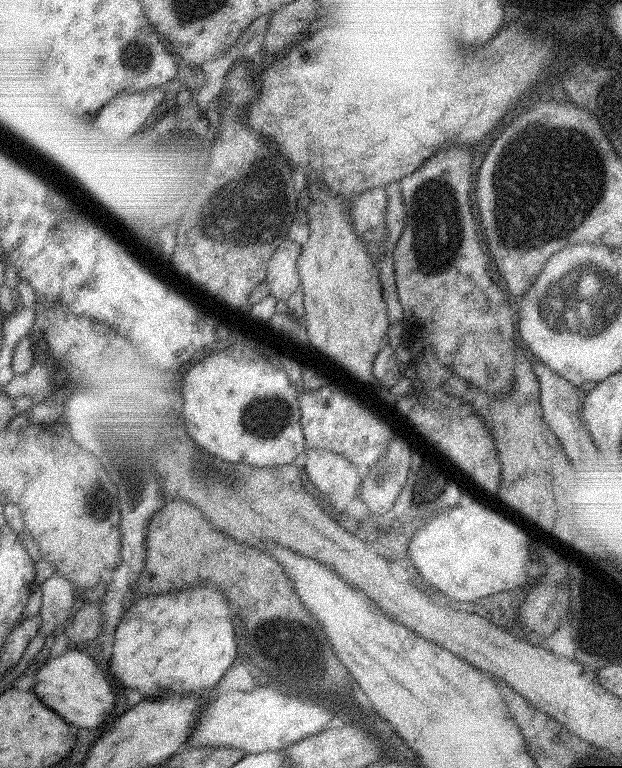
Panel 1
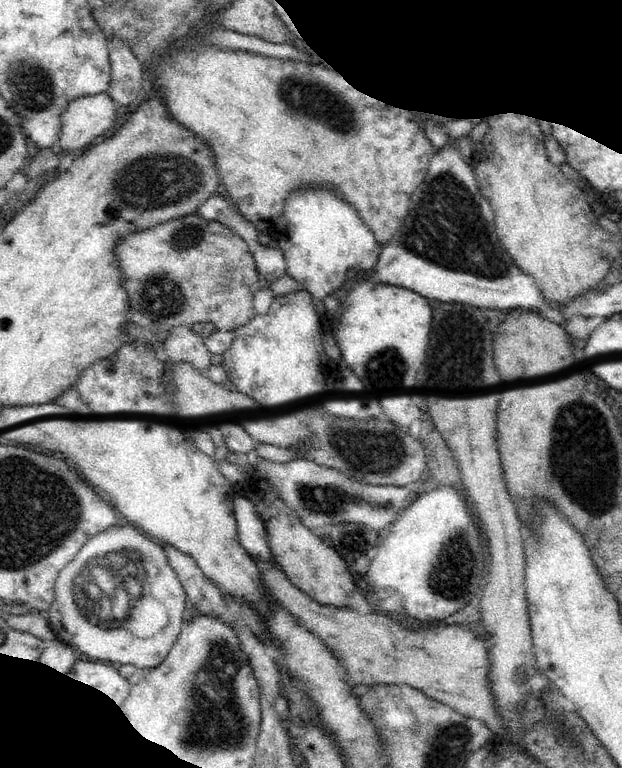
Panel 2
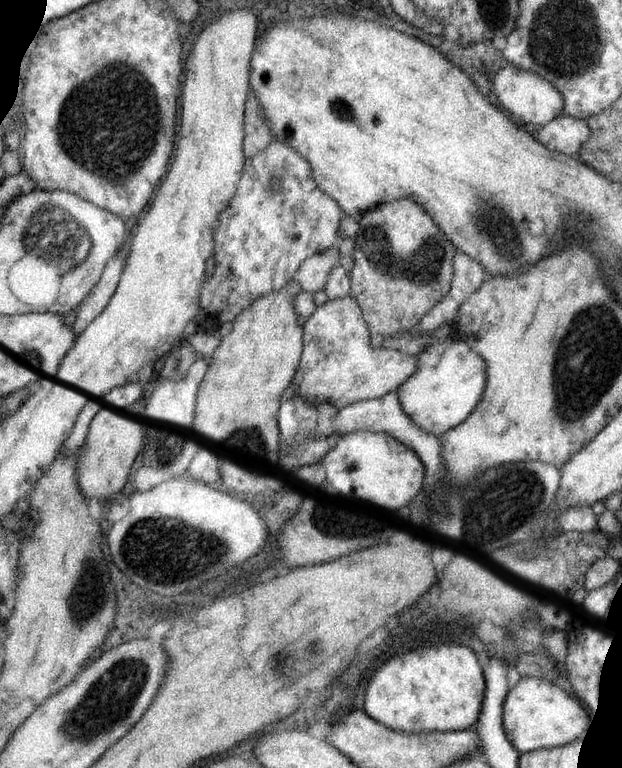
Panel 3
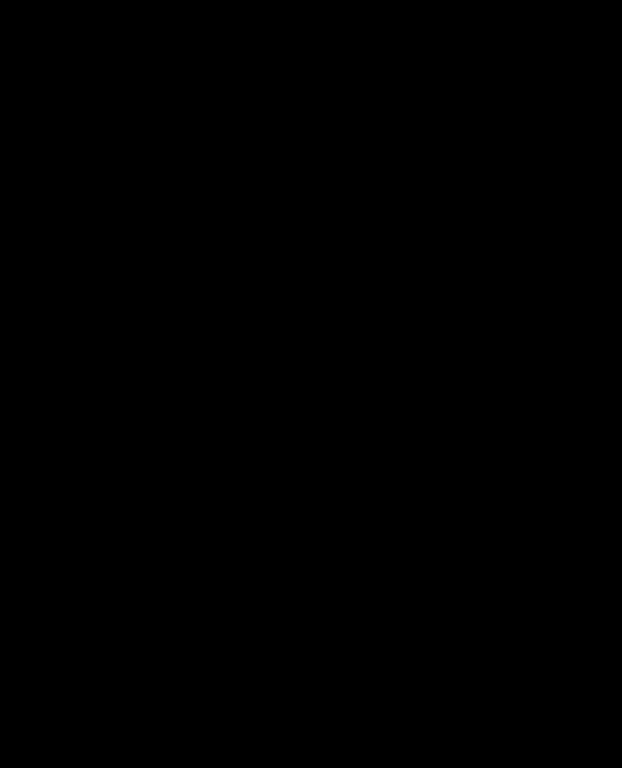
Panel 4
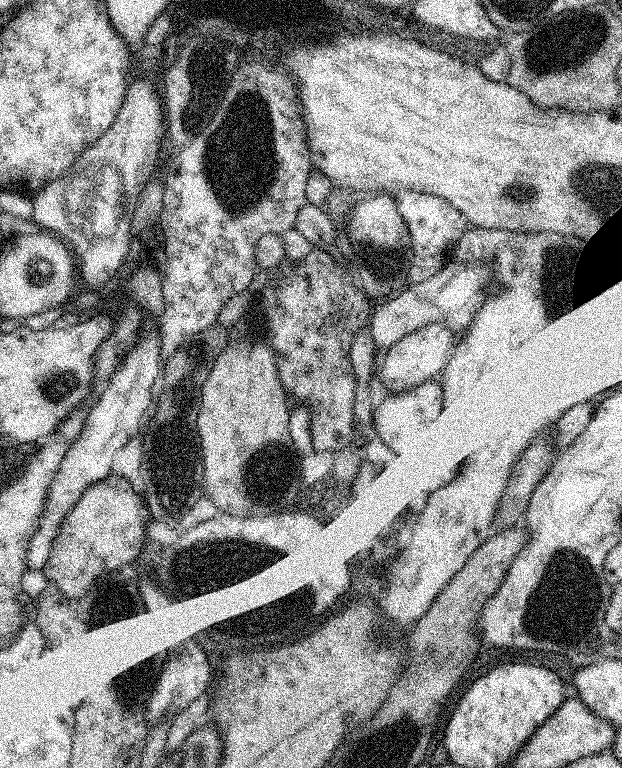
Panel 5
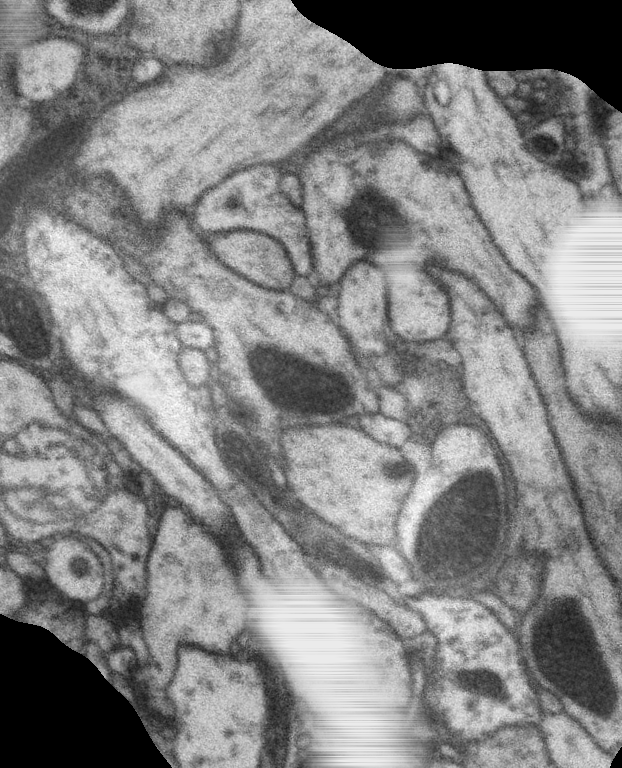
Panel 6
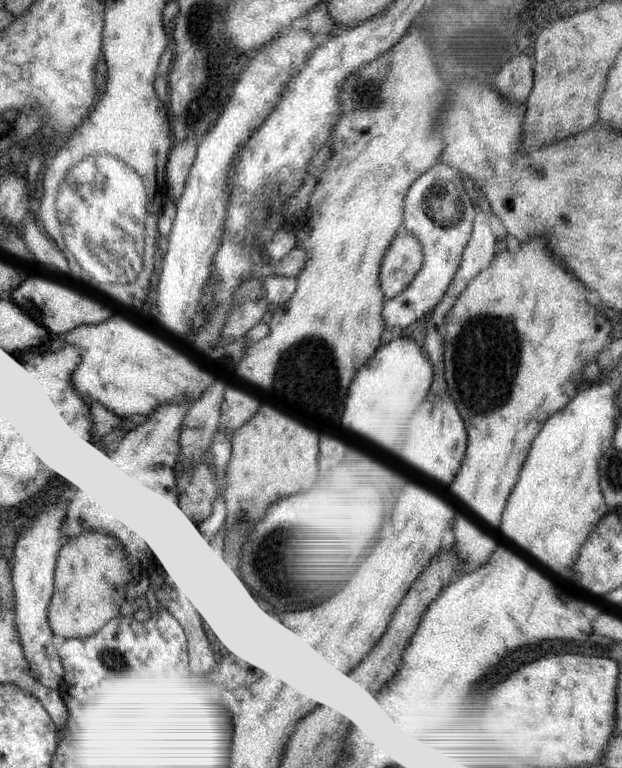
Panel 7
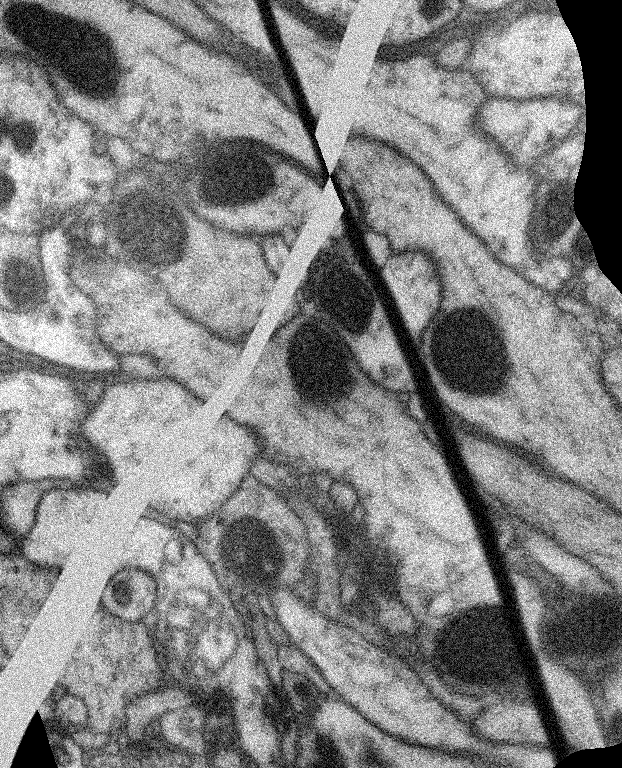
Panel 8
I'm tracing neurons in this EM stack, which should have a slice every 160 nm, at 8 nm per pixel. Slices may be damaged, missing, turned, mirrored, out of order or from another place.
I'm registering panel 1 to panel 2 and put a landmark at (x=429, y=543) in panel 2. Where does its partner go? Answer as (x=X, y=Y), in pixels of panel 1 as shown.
(x=438, y=543)

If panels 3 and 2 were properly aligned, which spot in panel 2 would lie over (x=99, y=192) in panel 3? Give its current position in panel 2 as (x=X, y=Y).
(x=69, y=535)

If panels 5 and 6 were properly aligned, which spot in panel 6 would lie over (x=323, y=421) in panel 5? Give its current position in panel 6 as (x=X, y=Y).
(x=362, y=391)

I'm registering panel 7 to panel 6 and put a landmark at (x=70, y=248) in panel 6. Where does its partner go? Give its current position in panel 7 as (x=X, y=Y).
(x=322, y=101)

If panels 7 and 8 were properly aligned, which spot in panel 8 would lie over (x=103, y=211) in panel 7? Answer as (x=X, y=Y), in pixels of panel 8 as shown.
(x=198, y=640)

